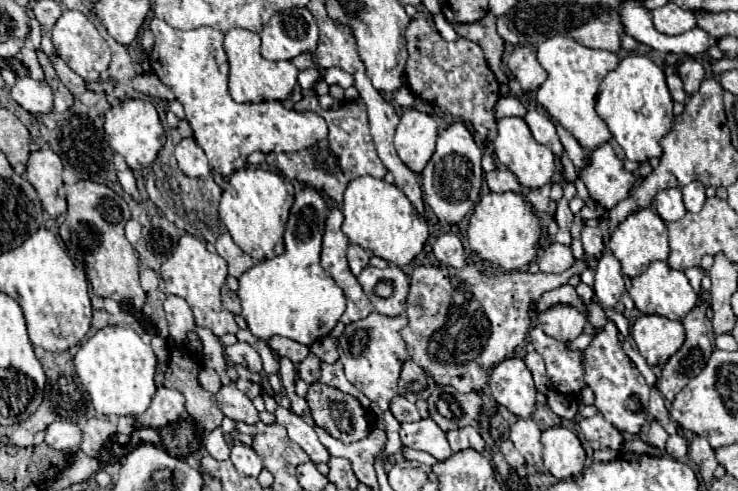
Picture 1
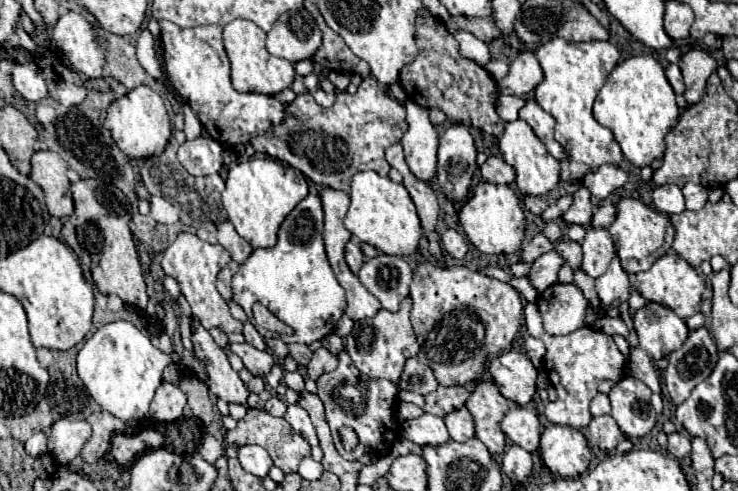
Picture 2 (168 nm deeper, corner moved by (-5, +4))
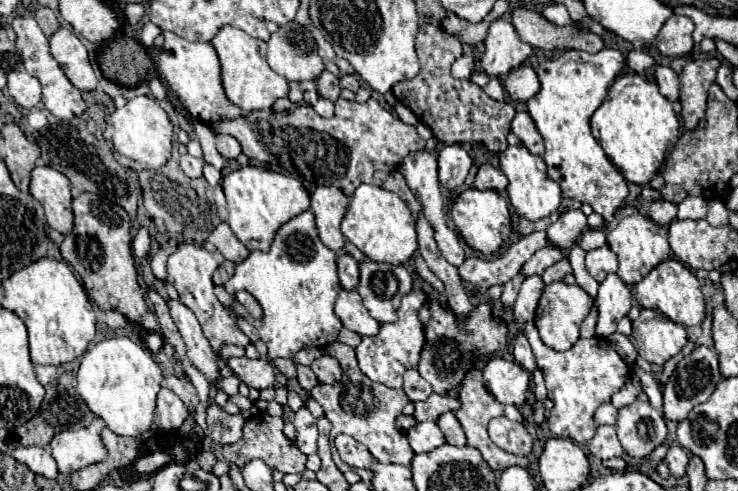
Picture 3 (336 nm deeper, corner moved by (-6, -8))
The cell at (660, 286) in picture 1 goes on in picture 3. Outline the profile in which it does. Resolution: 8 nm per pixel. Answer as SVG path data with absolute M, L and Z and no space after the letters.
M674 258L658 264L646 278L642 278L634 288L634 298L642 308L656 310L684 328L700 326L704 320L706 304L704 304L704 296L700 290L700 282L692 270L688 270L682 262Z

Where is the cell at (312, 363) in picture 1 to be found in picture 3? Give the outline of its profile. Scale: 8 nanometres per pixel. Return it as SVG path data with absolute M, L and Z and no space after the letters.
M328 354L316 358L310 368L314 370L314 374L316 374L316 378L318 378L320 384L334 384L334 382L338 382L340 376L342 376L340 364L338 364L332 356L328 356Z

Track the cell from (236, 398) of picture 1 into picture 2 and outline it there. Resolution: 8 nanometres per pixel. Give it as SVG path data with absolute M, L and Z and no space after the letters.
M193 316L193 324L191 324L191 342L193 342L195 356L209 370L209 380L207 380L209 390L225 402L237 402L237 404L245 406L247 396L249 396L247 386L243 384L239 374L231 368L225 350L221 350L215 344L211 334L199 324L199 320L195 316Z

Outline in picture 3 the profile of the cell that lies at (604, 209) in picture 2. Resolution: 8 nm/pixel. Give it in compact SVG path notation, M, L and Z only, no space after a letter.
M586 228L586 230L582 232L582 238L580 238L578 244L580 244L584 250L600 248L600 246L606 244L606 234L604 234L604 230L590 230L590 228Z

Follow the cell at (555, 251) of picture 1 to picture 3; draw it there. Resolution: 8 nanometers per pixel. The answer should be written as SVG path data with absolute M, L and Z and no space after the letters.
M528 276L518 292L518 298L516 298L516 304L514 304L514 316L520 324L528 322L534 318L534 312L536 312L536 306L538 306L538 300L542 296L546 288L546 282L542 280L542 276Z

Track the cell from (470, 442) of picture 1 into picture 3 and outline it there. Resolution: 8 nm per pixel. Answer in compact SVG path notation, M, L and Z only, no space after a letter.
M452 412L442 414L438 418L438 426L440 426L448 444L452 444L452 446L464 446L466 444L466 434L464 434L460 422L456 420L456 416Z

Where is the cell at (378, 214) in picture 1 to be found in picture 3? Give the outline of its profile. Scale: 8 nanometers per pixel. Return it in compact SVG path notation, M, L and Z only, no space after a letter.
M360 184L352 194L348 212L342 220L342 234L372 262L386 262L394 266L406 264L418 250L416 224L410 208L398 194L374 184Z

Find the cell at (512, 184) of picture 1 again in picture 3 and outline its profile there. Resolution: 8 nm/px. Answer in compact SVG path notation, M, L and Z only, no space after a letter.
M482 164L478 168L474 186L478 190L498 190L498 192L502 192L508 186L508 178L504 176L504 172L500 172L498 168L494 168L492 164Z

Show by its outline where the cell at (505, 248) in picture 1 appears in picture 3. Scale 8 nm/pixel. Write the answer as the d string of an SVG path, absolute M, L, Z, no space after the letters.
M468 188L466 192L462 192L456 198L456 202L452 206L452 218L454 218L456 230L462 236L462 240L470 248L474 248L486 256L498 252L510 240L510 234L512 234L512 220L510 220L508 202L496 190Z

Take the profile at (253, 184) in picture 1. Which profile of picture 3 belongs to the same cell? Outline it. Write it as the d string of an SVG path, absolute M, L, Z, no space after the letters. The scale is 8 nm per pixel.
M244 166L230 172L222 180L222 188L228 200L228 224L236 238L250 252L268 252L278 228L310 208L310 194L302 186L300 178L286 176L260 166Z

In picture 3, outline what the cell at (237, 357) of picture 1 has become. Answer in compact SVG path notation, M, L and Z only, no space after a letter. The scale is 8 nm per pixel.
M228 358L226 364L250 388L264 390L264 388L276 386L274 366L266 358L258 358L258 360L250 360L250 358Z

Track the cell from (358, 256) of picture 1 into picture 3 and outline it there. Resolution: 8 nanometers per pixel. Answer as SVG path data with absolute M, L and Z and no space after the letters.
M340 254L338 256L338 278L342 288L352 290L358 286L358 262L350 254Z

